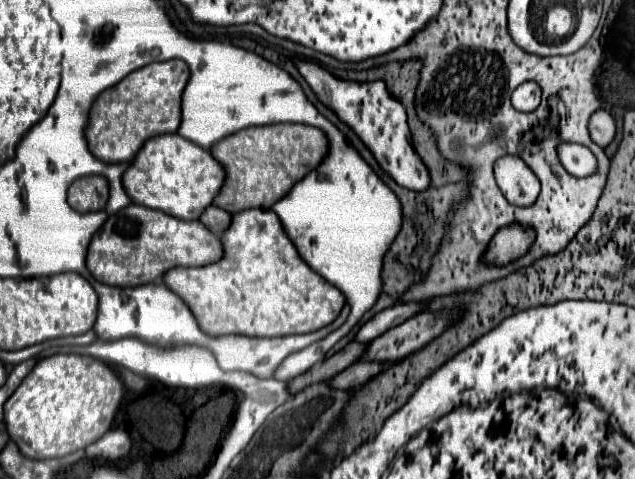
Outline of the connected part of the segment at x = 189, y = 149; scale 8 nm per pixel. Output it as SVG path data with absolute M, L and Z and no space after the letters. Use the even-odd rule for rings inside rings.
M163 134L147 140L127 172L123 186L135 204L163 210L181 220L199 220L203 210L225 184L225 168L211 156L209 150L193 144L179 134Z

